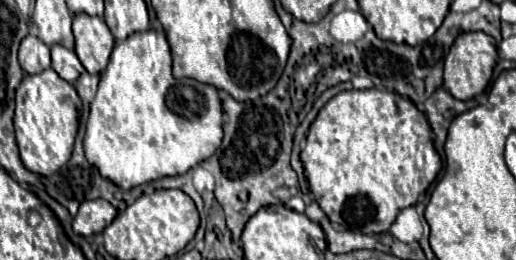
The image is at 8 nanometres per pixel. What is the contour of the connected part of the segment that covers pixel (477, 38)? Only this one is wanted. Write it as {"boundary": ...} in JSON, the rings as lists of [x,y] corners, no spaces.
{"boundary":[[[462,33],[454,45],[450,47],[446,61],[444,61],[444,87],[450,91],[452,97],[468,101],[480,93],[484,93],[490,85],[492,71],[496,65],[496,41],[486,33]]]}

